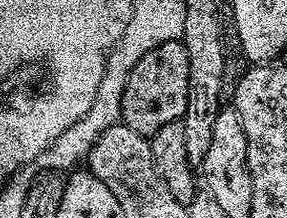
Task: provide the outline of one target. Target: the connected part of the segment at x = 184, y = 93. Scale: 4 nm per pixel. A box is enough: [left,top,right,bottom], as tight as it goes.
[121,40,189,137]

